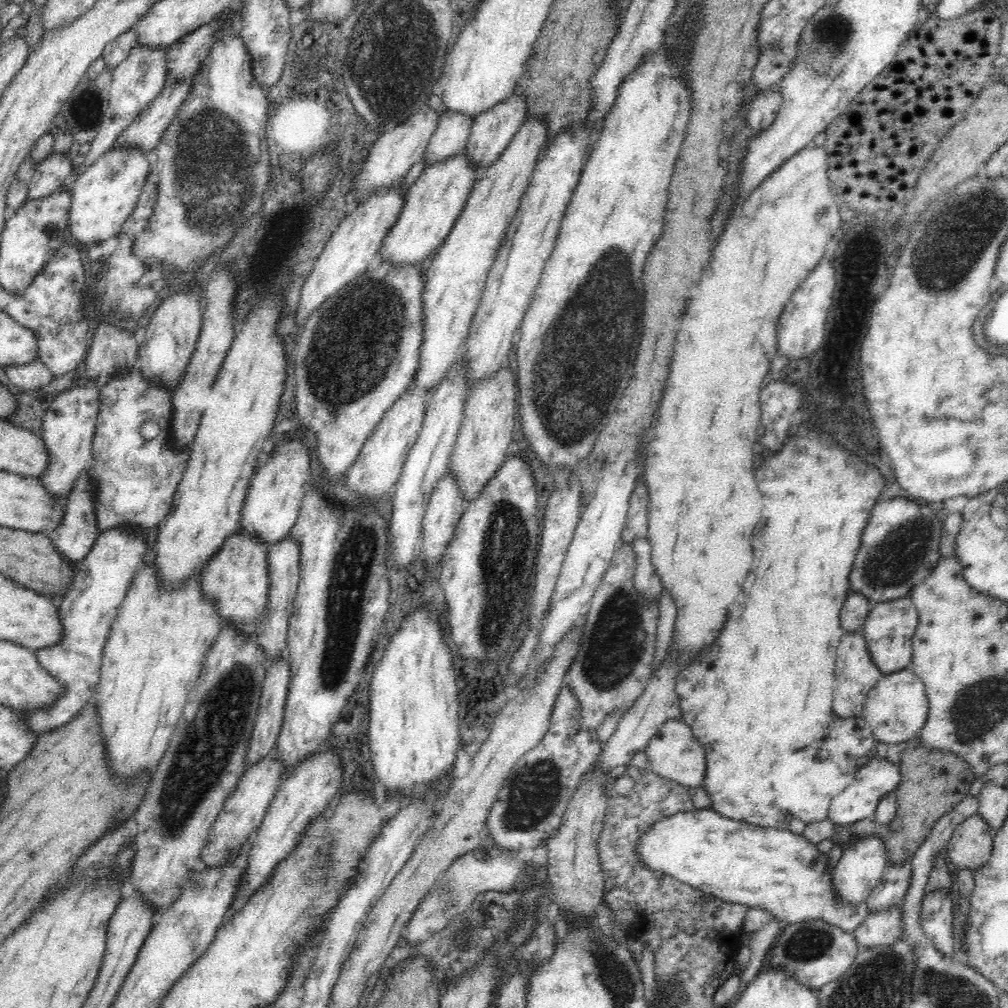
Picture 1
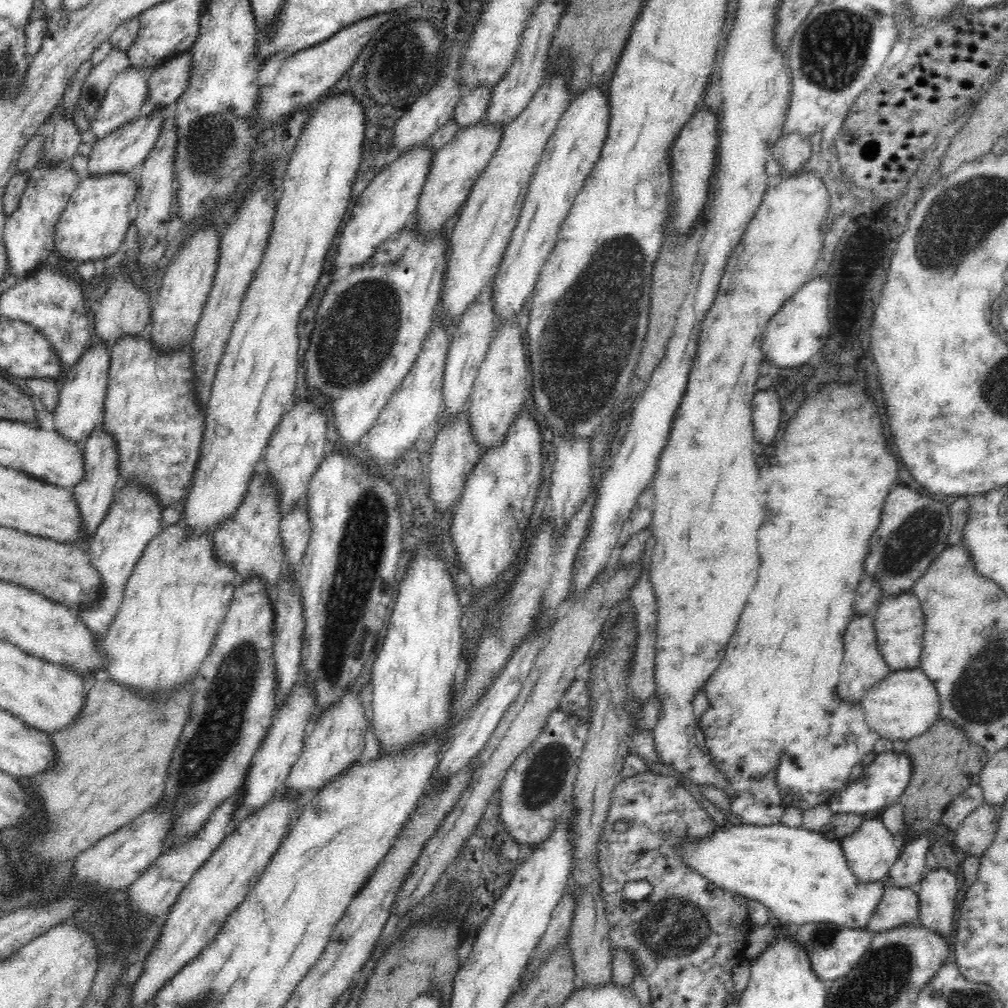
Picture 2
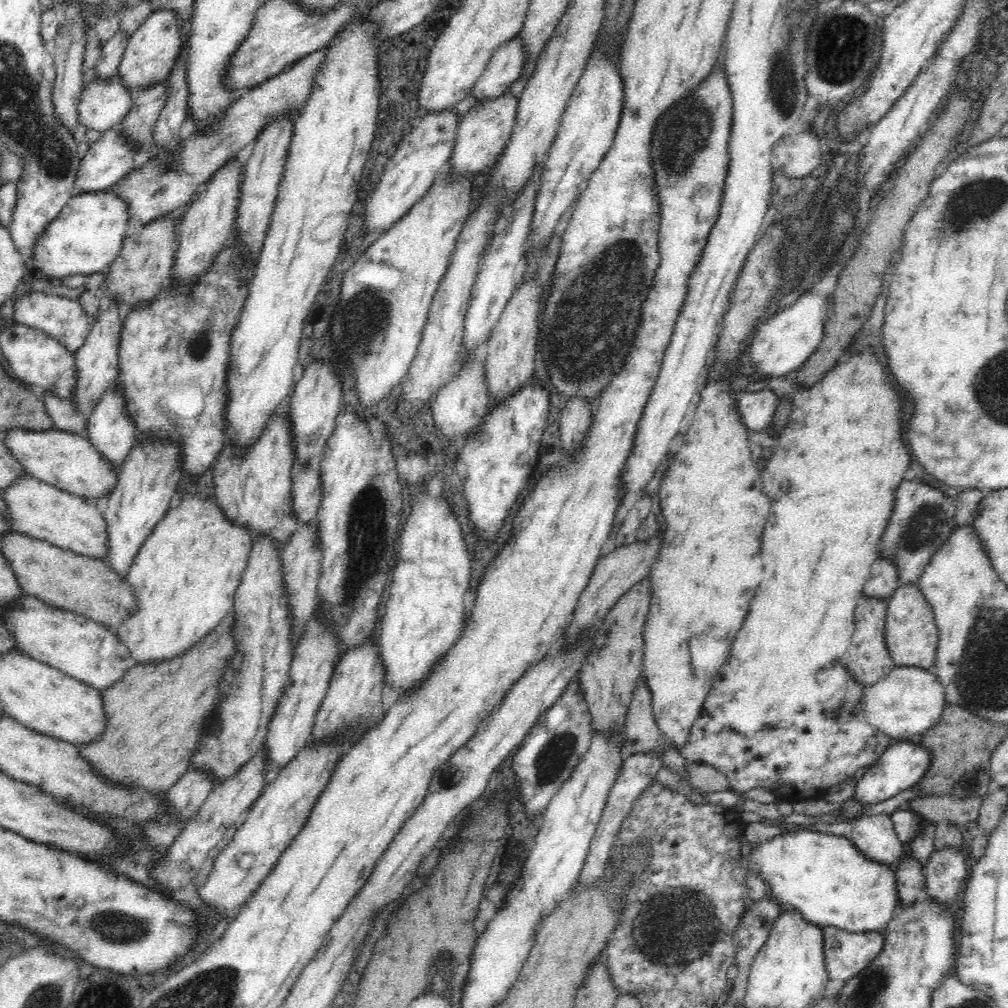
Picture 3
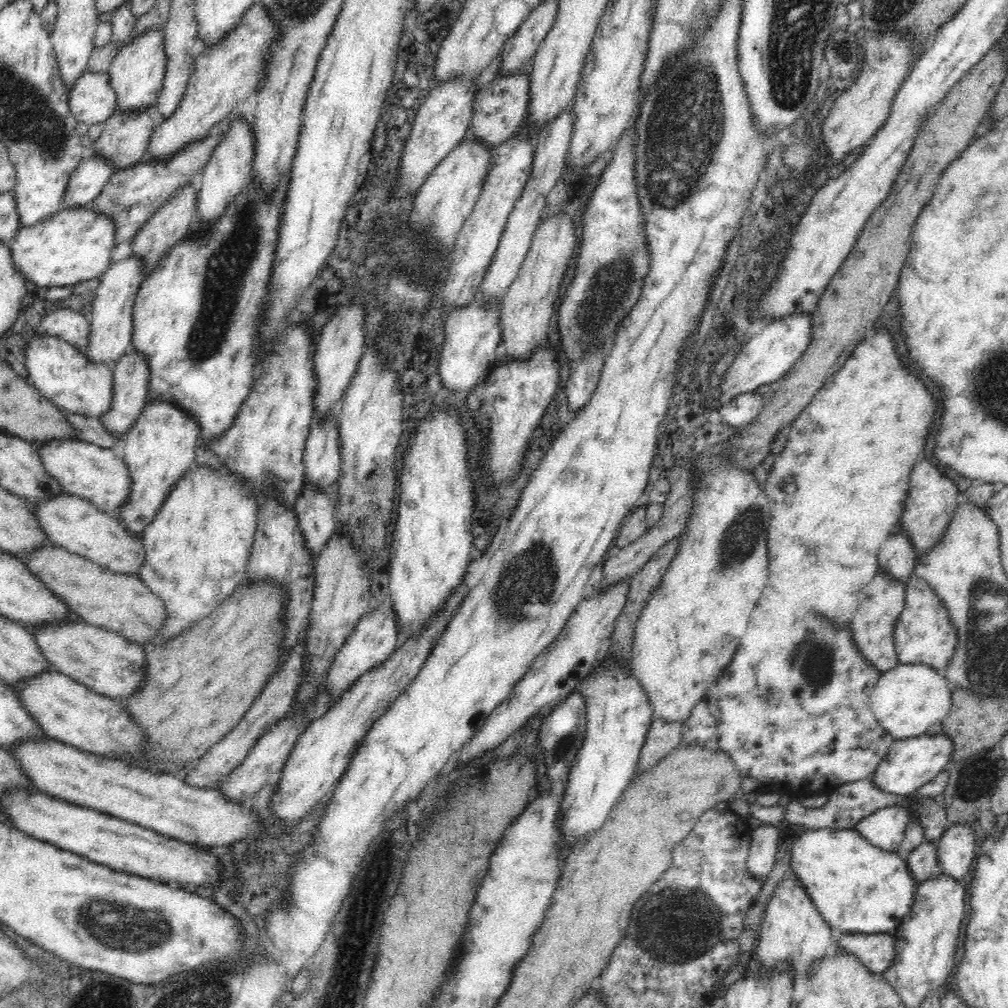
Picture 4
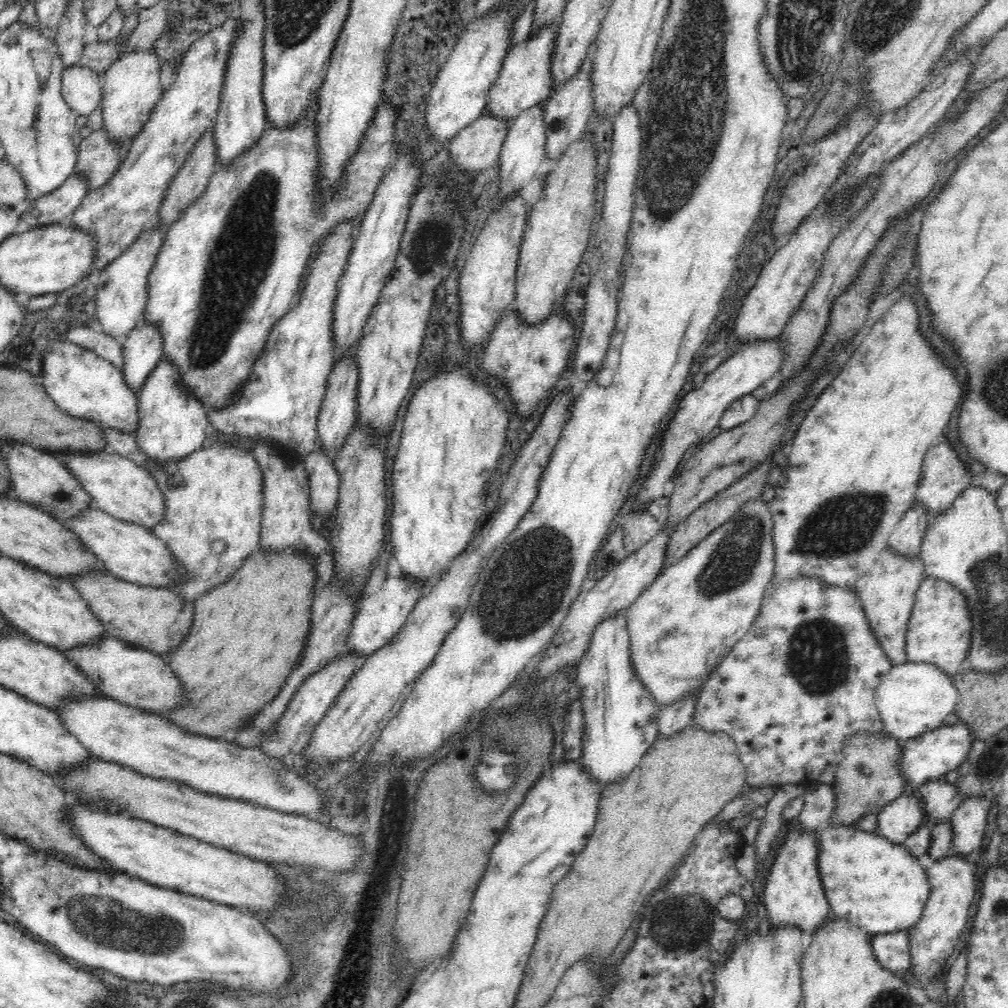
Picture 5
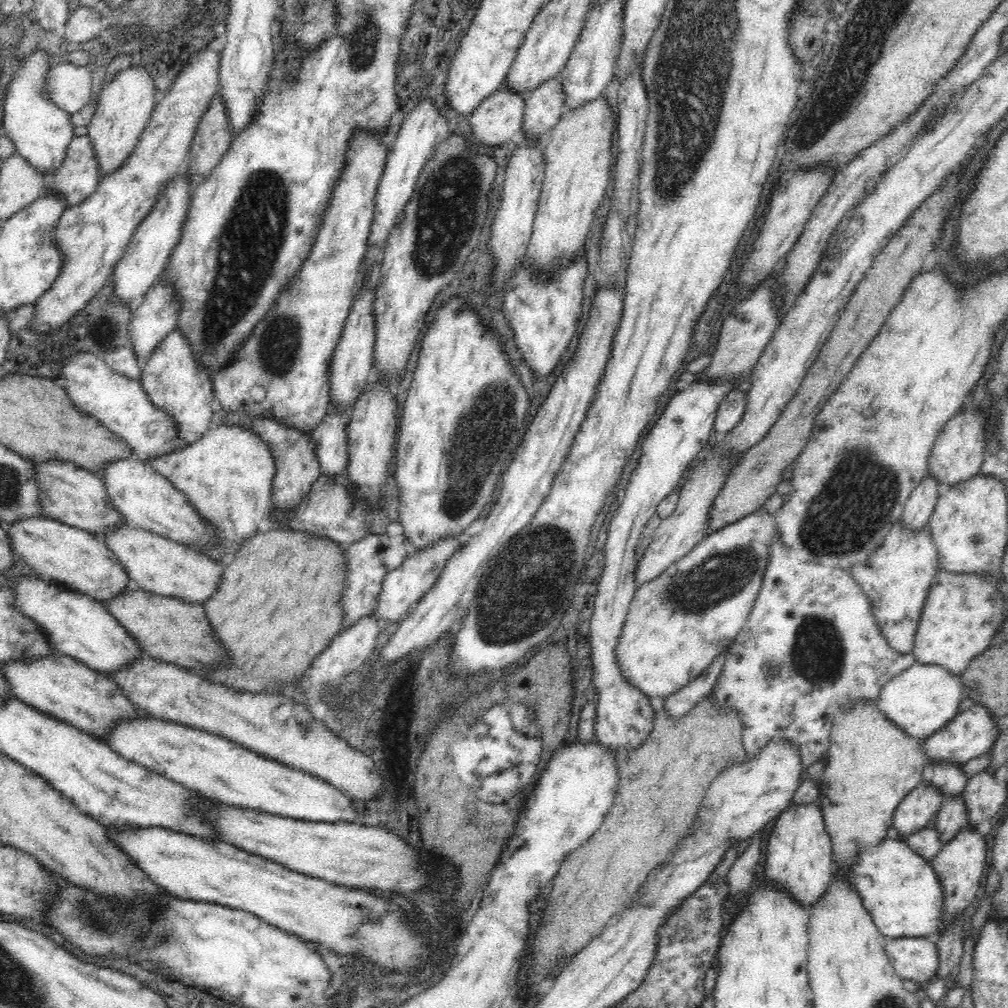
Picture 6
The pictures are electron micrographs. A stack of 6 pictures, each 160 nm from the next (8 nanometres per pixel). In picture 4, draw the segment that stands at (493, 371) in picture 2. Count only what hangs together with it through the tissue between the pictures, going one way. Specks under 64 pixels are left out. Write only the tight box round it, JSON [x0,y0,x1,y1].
[500,212,578,361]

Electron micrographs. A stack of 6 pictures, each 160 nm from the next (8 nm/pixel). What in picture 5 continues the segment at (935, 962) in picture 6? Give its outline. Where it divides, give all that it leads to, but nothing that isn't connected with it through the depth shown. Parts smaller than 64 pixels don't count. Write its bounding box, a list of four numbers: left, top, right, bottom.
[869,931,911,977]

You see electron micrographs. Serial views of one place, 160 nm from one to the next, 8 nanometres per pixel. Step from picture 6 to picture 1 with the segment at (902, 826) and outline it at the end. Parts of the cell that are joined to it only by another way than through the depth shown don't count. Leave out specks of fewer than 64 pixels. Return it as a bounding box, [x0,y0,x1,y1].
[830,836,886,908]

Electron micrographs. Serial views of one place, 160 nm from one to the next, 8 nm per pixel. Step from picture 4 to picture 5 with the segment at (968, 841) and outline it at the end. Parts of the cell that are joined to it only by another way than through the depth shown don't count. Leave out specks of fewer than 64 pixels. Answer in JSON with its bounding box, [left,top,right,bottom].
[949,797,990,856]

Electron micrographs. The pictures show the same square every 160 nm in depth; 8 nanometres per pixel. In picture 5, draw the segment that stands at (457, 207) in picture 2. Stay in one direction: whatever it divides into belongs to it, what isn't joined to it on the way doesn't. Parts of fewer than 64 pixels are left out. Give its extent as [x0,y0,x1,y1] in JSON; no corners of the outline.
[483,18,559,123]

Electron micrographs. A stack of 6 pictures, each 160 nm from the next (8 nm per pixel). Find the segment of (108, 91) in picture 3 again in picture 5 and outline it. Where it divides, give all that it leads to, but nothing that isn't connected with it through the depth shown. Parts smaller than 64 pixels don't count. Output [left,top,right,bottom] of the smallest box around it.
[62,64,102,117]

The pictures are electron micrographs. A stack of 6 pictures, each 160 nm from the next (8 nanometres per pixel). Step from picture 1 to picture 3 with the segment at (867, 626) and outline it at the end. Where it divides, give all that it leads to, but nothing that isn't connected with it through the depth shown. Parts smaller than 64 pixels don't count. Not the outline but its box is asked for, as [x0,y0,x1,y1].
[884,585,938,673]

